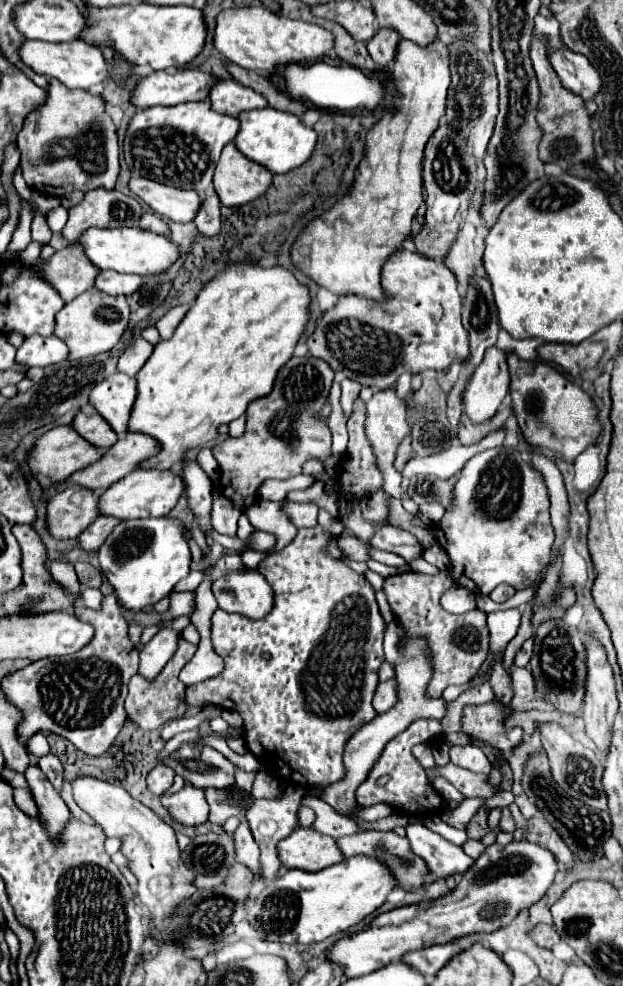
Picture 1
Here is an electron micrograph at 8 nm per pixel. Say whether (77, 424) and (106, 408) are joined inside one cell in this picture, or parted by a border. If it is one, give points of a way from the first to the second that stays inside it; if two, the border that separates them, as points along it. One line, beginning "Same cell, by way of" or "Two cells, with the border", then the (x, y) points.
Two cells, with the border (88, 404), (91, 404), (95, 408), (96, 413), (110, 424), (110, 427), (117, 433), (119, 440)

